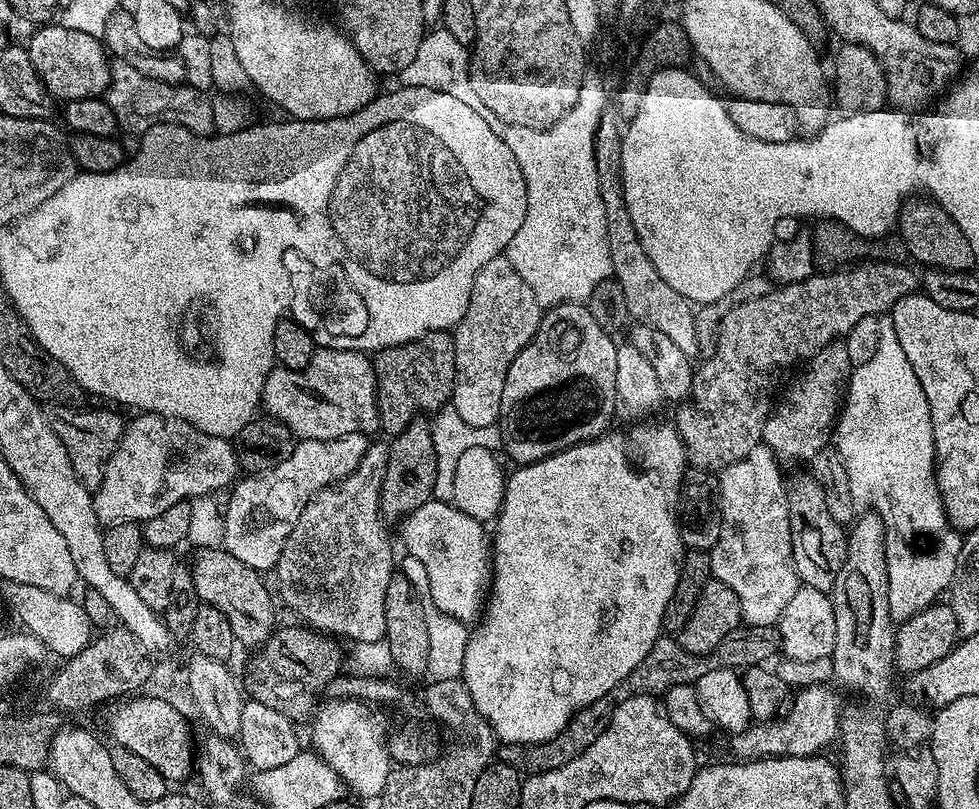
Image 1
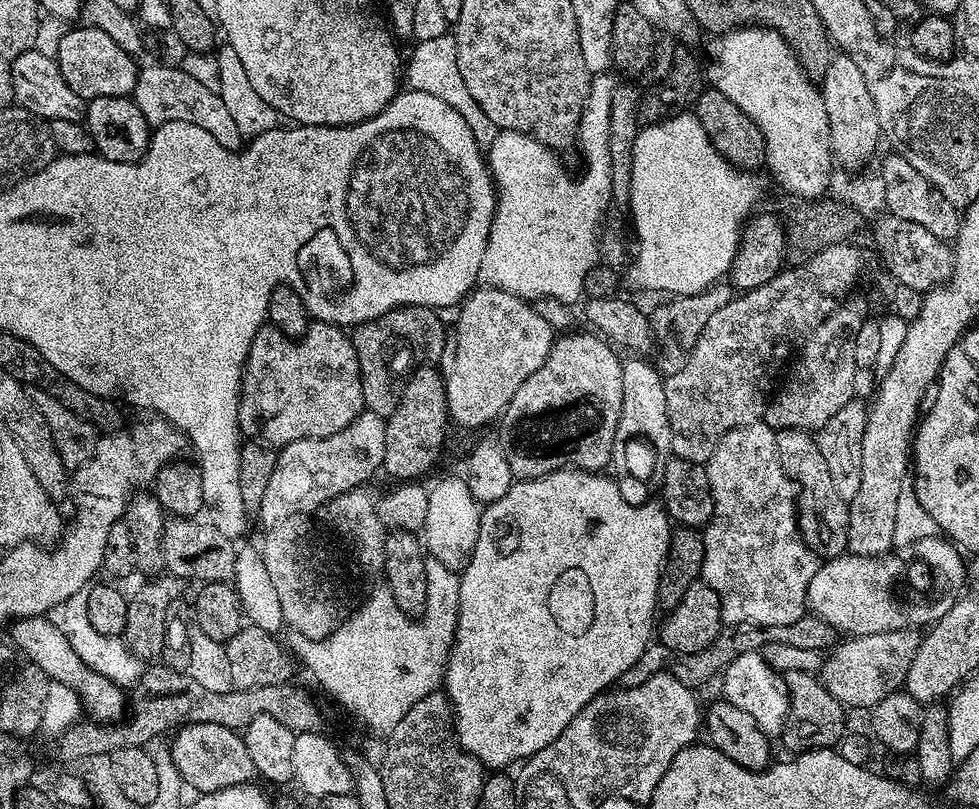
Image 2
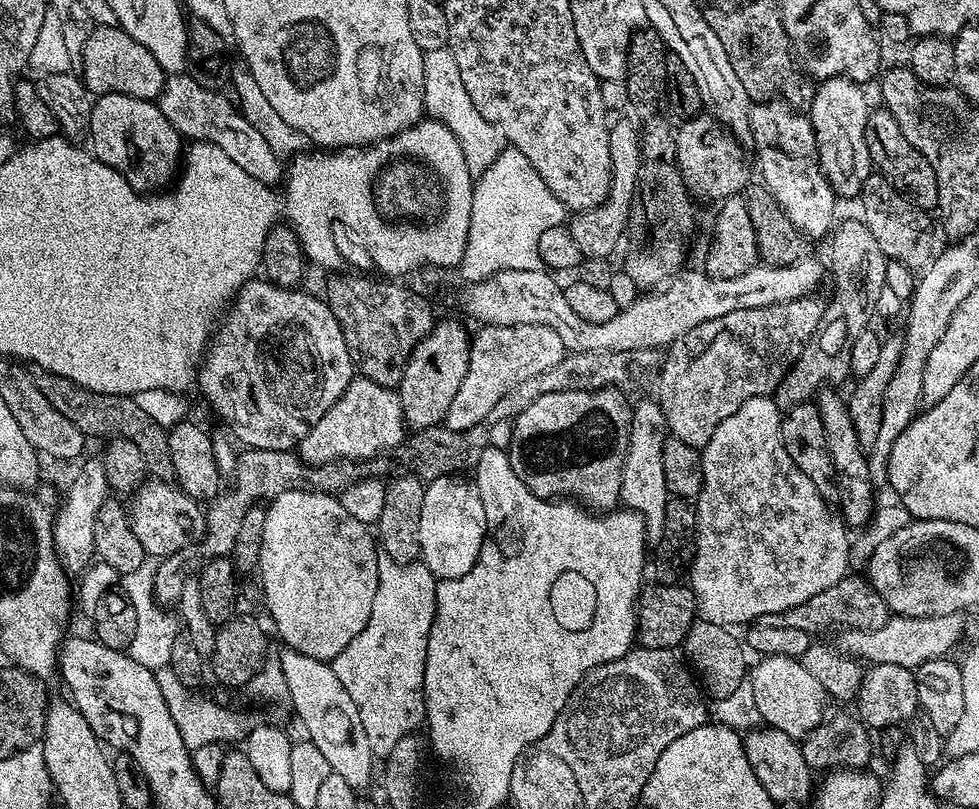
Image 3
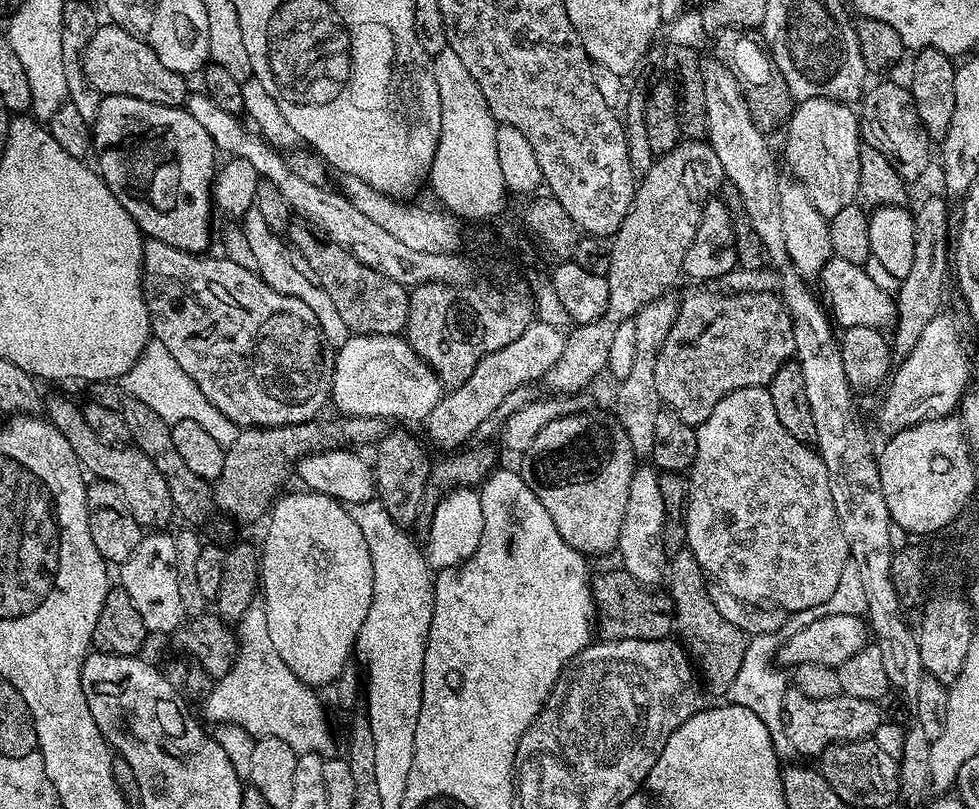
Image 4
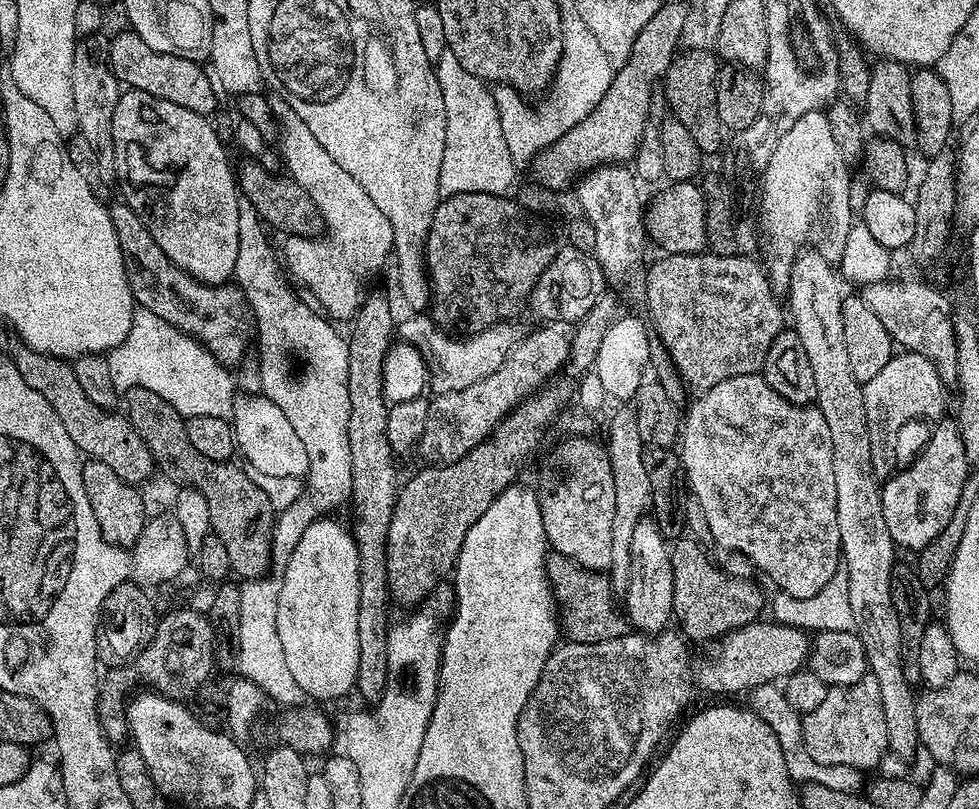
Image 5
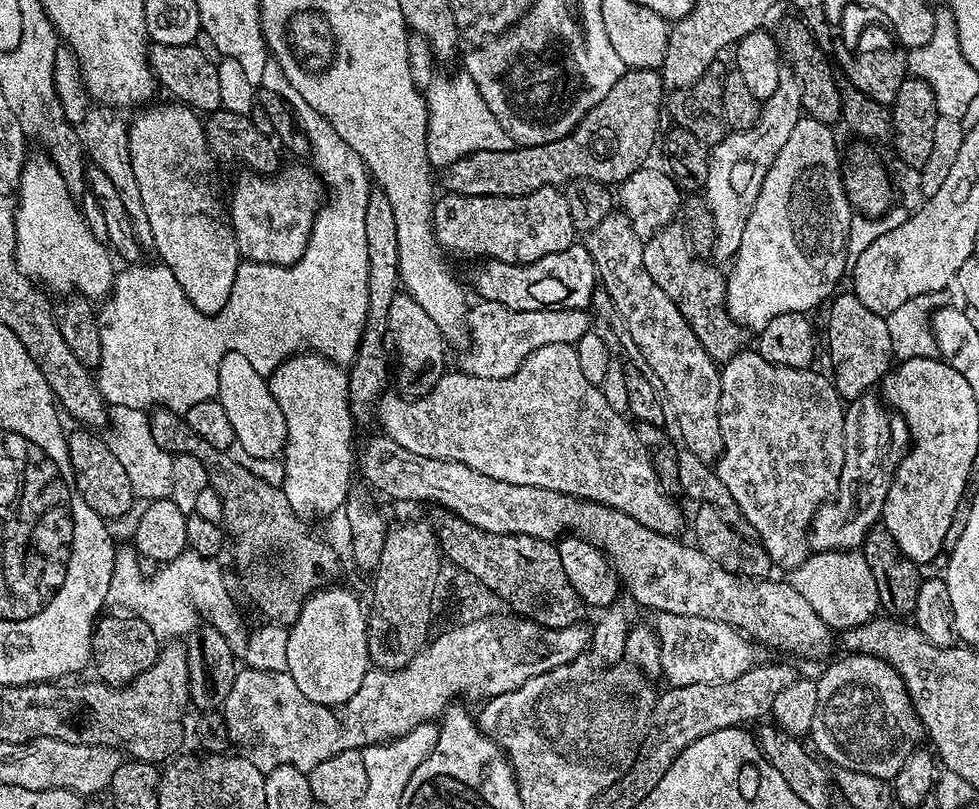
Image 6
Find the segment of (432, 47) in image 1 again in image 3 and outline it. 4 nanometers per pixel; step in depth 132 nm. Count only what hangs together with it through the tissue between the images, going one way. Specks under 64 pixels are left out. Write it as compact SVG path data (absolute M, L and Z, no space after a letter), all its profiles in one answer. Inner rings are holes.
M449 48L430 50L424 54L424 110L433 120L440 120L458 138L462 154L466 154L467 168L473 176L484 173L490 164L498 158L506 147L502 133L498 131L470 102L466 86L462 83L462 73L458 70L458 61Z

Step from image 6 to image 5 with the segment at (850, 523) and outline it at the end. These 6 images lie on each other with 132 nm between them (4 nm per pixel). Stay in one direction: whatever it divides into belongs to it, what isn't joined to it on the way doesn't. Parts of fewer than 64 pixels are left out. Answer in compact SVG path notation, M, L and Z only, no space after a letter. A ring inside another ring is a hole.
M897 351L882 366L882 371L874 378L863 381L864 405L866 406L866 426L870 430L870 462L878 478L888 478L894 474L894 438L898 430L908 424L931 425L940 422L944 416L944 391L946 385L934 362L917 352Z

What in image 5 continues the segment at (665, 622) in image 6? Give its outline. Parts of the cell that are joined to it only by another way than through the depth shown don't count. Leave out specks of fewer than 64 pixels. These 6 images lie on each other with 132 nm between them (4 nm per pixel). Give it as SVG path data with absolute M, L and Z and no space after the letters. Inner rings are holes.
M755 622L729 632L715 646L716 653L704 660L694 672L694 680L708 692L744 692L751 694L763 684L783 682L807 665L810 636L791 623L762 624Z

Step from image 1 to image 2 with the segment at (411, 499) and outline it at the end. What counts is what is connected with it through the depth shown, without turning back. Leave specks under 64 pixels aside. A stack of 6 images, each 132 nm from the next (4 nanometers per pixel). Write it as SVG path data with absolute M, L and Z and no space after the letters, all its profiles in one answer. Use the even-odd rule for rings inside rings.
M421 366L412 373L406 382L406 390L402 390L398 410L387 417L383 471L389 472L396 482L416 482L424 478L420 476L426 475L435 466L444 448L444 435L450 429L445 377L441 373L439 376L434 369L432 366Z

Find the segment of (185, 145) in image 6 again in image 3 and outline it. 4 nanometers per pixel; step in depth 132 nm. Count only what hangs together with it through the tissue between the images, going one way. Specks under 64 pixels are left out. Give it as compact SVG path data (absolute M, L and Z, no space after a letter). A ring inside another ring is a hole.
M106 94L93 99L87 139L92 140L92 155L122 174L141 194L163 189L167 185L164 183L177 175L182 160L180 132L166 122L166 114L162 114L159 103L130 98L126 94Z

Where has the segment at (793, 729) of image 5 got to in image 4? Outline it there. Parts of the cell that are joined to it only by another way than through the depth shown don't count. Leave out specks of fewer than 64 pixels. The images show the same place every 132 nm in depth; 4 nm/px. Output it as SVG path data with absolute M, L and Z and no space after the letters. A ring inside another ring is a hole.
M770 632L750 636L746 643L742 666L740 666L734 682L730 685L726 698L731 704L743 706L746 710L753 710L754 714L757 714L758 718L766 723L767 729L770 731L771 742L774 743L776 756L781 760L790 760L796 754L793 743L786 734L784 724L785 694L789 691L790 682L787 673L775 664L783 641L781 633Z

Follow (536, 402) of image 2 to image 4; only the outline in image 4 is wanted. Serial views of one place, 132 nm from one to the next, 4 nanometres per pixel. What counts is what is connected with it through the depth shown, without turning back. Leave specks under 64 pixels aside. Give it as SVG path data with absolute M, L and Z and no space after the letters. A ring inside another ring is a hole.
M599 410L576 412L572 416L560 416L537 434L529 448L523 452L524 465L518 468L520 477L534 490L538 502L546 506L546 514L558 526L558 534L574 550L589 558L615 553L622 534L622 518L626 518L626 498L630 495L630 478L638 467L636 451L630 446L626 430L615 415Z

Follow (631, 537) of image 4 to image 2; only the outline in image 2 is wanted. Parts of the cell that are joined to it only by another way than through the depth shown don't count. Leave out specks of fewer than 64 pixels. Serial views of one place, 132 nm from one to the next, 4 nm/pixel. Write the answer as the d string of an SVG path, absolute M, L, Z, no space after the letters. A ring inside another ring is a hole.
M644 358L628 359L632 360L625 359L622 363L622 414L614 434L611 467L616 468L622 498L631 504L647 504L650 500L647 486L636 476L624 476L628 472L628 443L631 440L645 440L652 447L653 462L656 466L663 466L672 456L672 431L670 418L666 414L664 376L659 367L655 363L647 364Z

